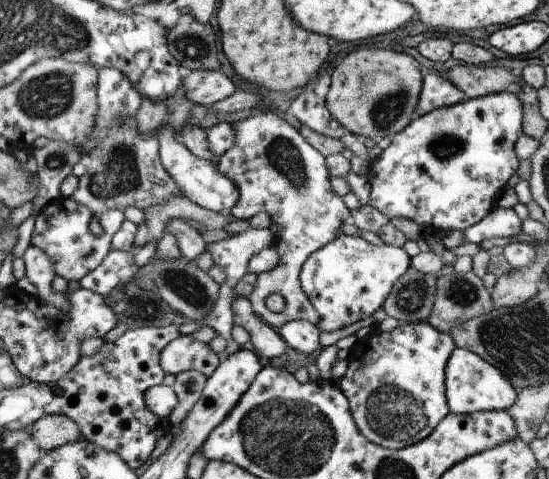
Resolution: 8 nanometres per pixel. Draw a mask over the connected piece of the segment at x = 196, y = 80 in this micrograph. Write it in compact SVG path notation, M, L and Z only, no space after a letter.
M191 71L182 79L182 89L192 103L211 107L230 97L236 90L230 78L219 71Z

